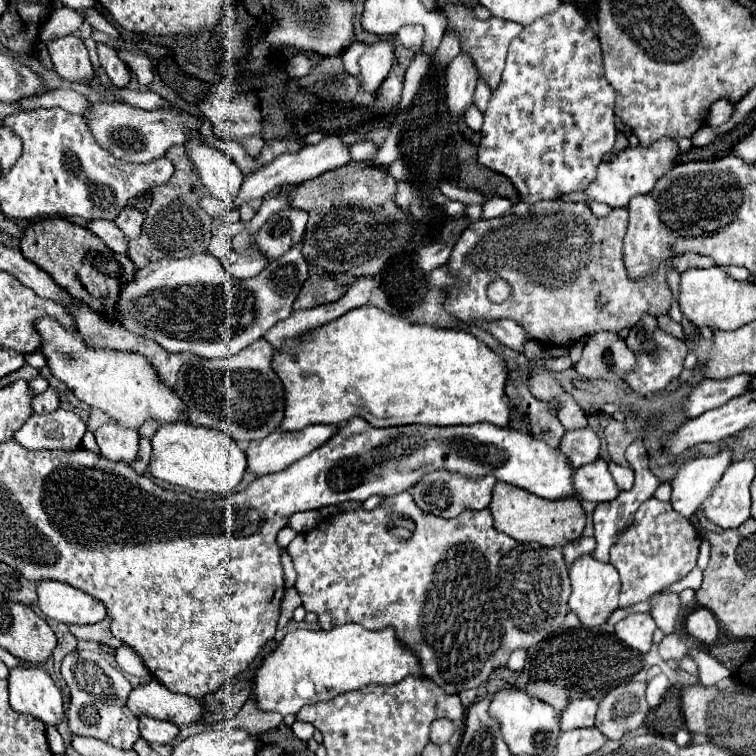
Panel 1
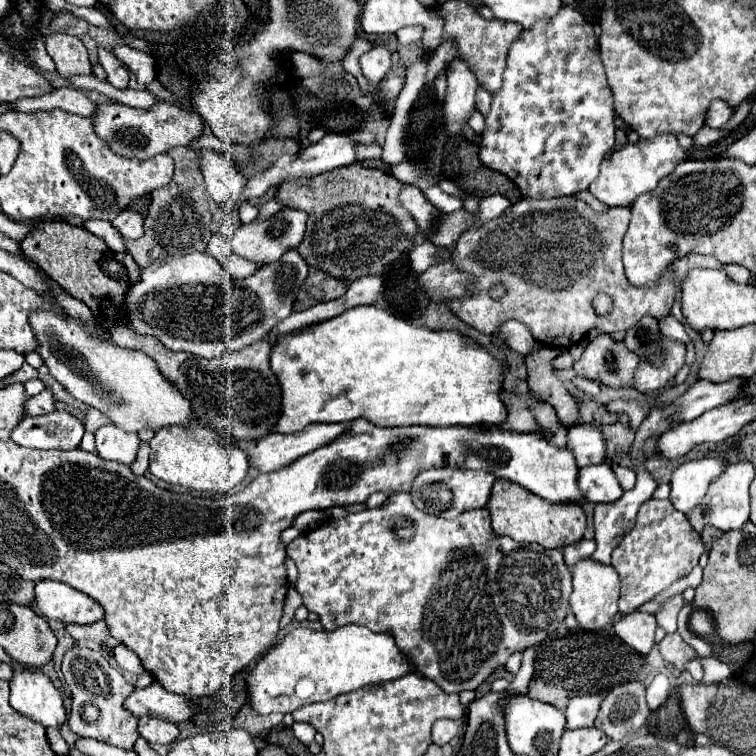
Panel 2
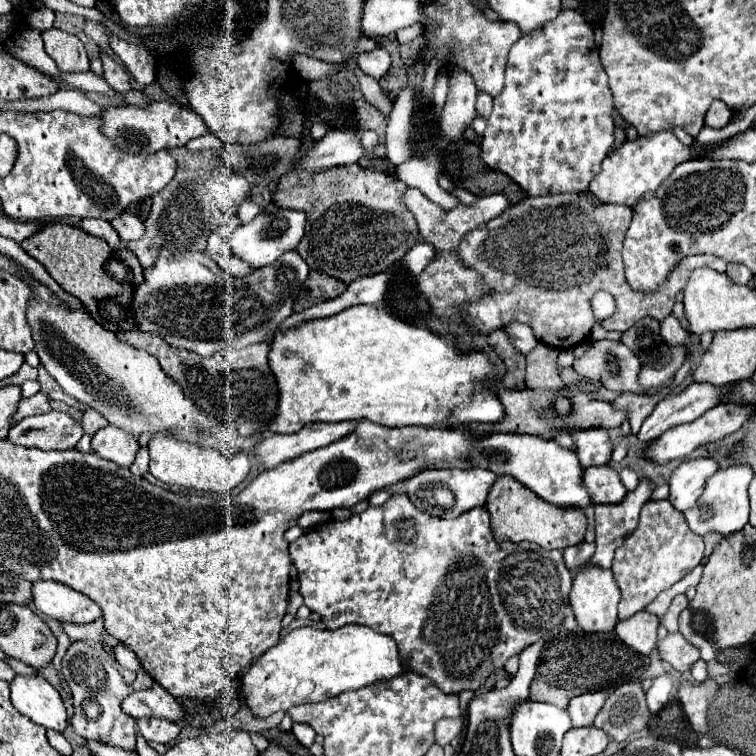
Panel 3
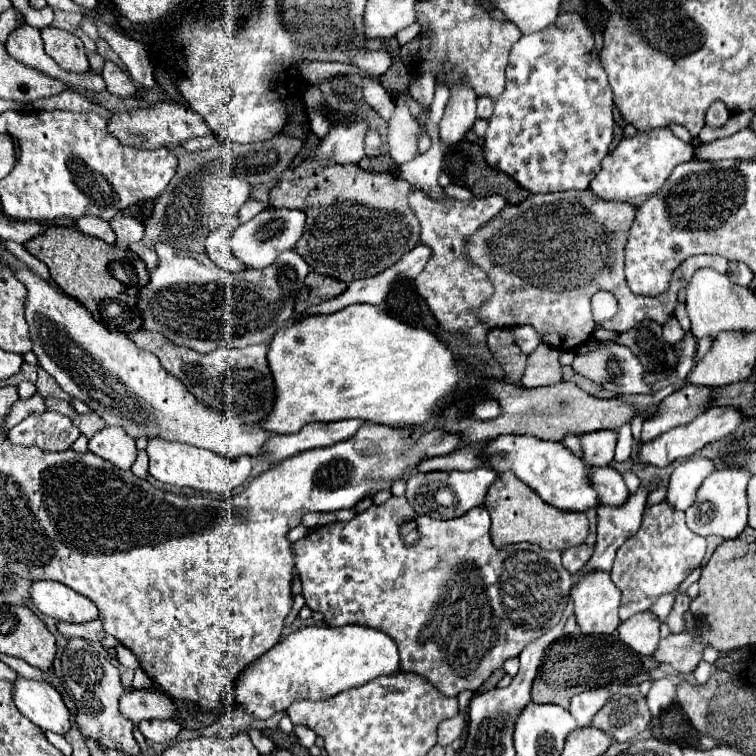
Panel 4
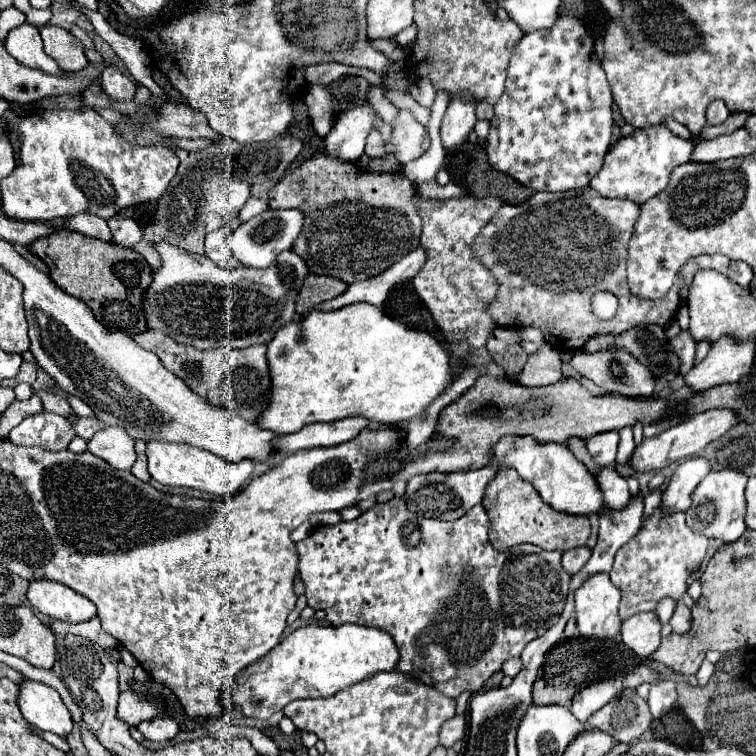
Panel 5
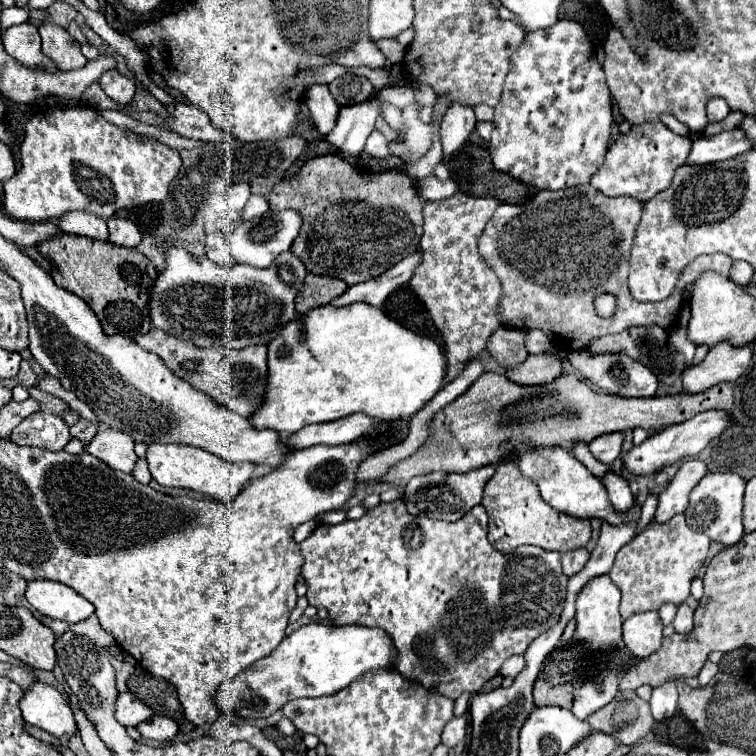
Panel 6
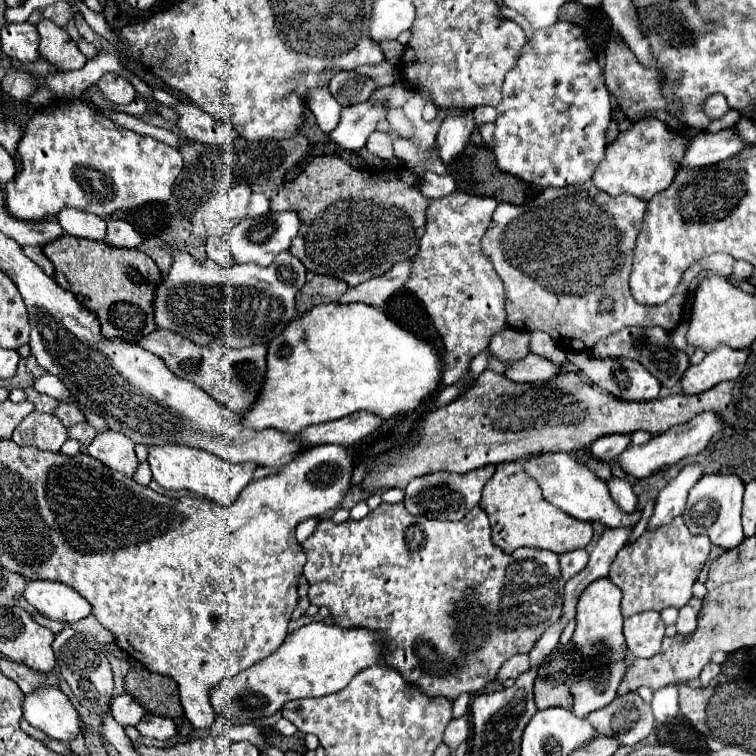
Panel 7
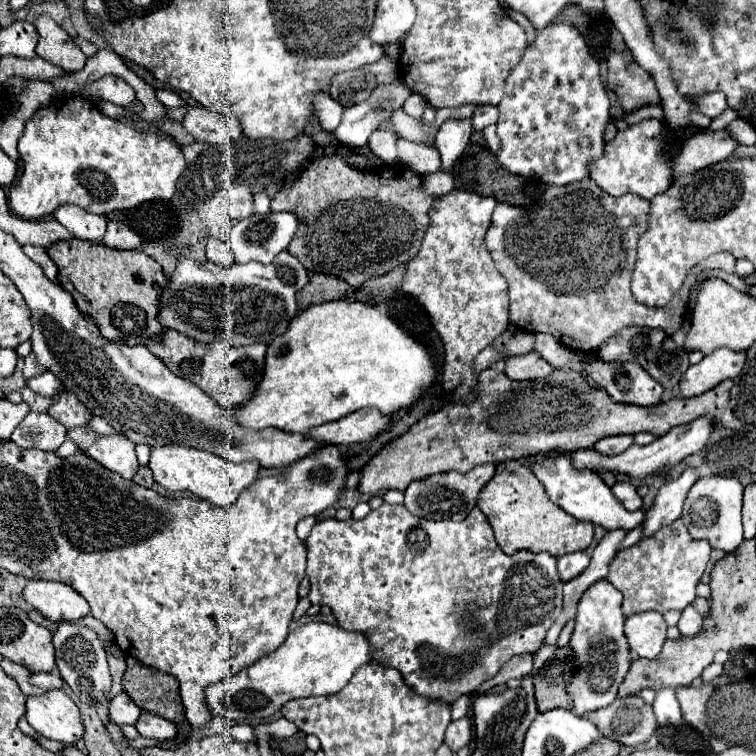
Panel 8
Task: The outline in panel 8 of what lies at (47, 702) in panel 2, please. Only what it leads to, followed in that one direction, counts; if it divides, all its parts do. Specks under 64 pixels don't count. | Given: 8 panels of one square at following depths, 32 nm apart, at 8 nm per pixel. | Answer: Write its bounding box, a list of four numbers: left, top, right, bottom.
[26,690,86,746]

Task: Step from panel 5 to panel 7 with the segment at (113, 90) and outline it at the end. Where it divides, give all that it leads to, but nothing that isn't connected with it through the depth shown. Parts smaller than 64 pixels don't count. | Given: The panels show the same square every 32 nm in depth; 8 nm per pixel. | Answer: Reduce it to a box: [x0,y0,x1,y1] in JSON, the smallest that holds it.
[96,74,136,104]

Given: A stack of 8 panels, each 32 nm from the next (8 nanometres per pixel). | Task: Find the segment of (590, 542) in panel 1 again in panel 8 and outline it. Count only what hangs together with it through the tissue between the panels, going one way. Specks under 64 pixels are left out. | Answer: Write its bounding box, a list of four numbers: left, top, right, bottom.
[558,552,590,582]

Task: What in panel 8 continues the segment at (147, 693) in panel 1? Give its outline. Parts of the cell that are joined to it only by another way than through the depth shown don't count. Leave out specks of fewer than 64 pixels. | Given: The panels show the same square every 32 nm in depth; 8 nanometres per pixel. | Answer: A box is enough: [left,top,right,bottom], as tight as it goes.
[108,692,142,724]

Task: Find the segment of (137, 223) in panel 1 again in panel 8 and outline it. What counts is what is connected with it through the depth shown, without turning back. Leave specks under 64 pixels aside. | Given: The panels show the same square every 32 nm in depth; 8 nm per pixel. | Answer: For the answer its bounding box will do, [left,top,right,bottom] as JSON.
[100,222,142,250]

